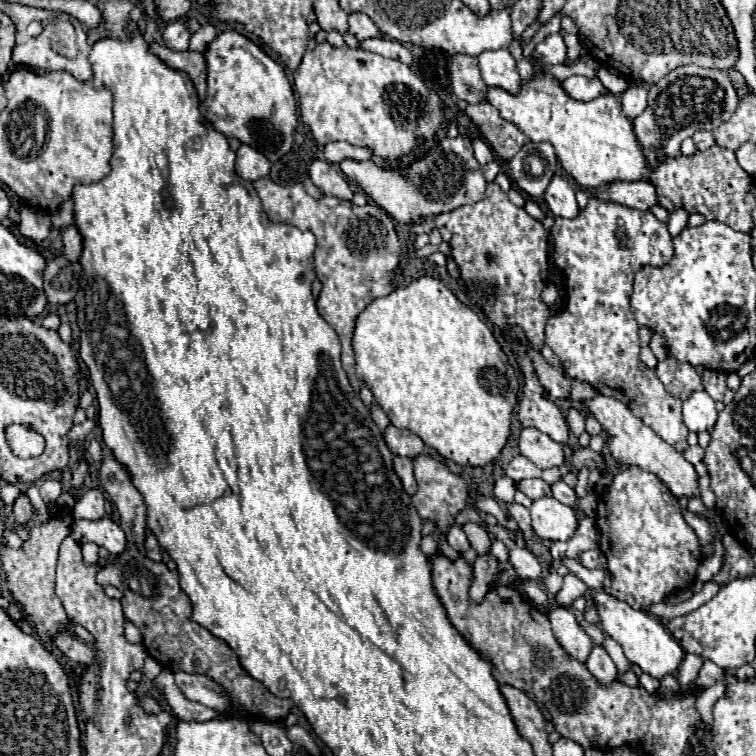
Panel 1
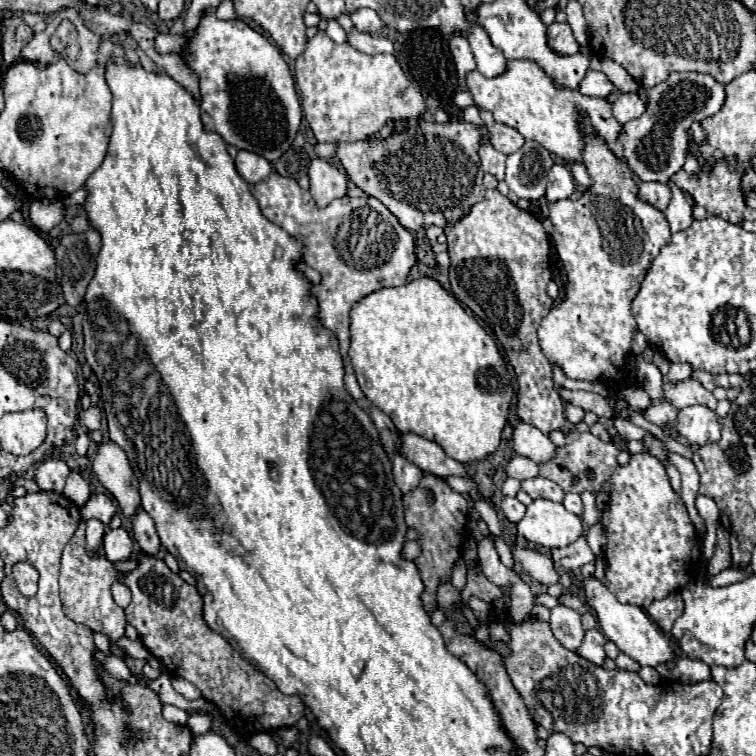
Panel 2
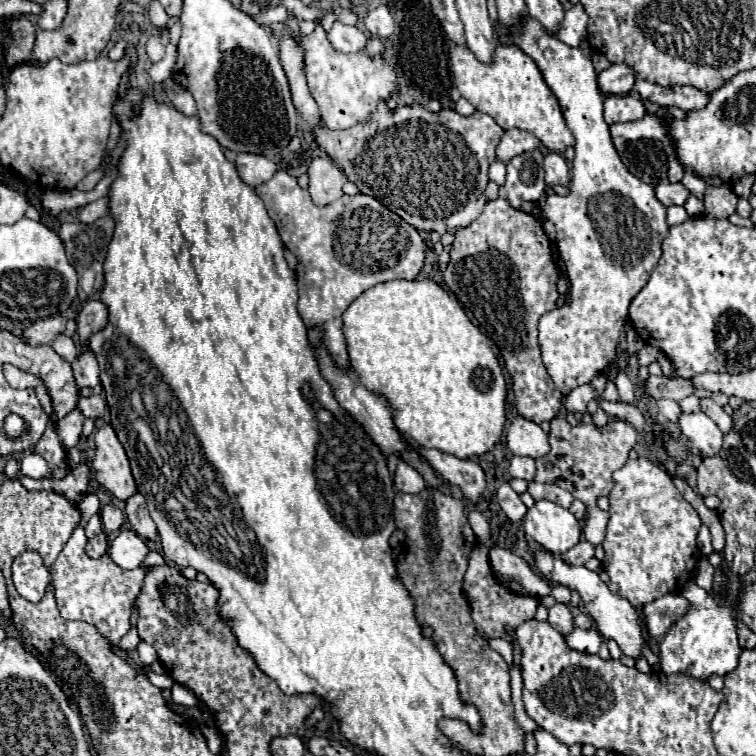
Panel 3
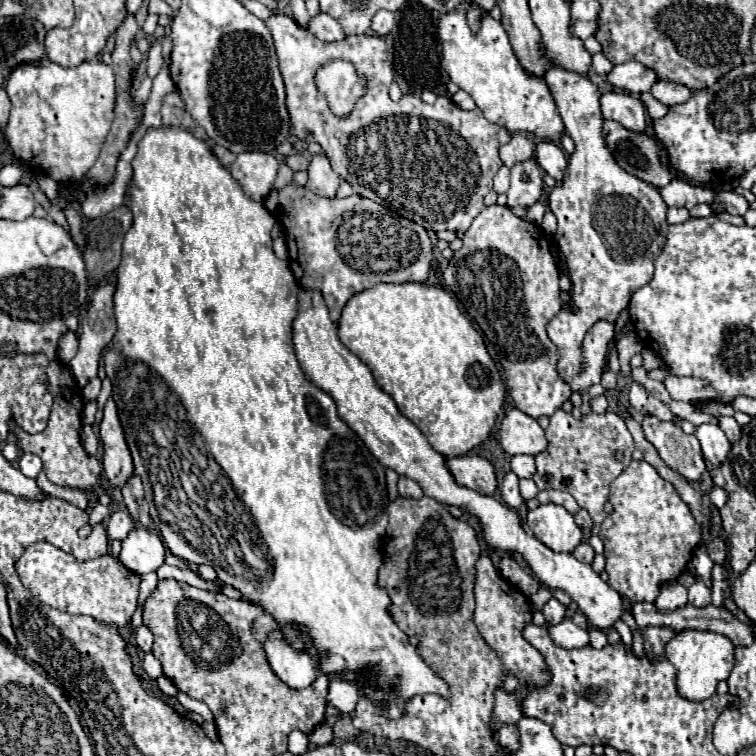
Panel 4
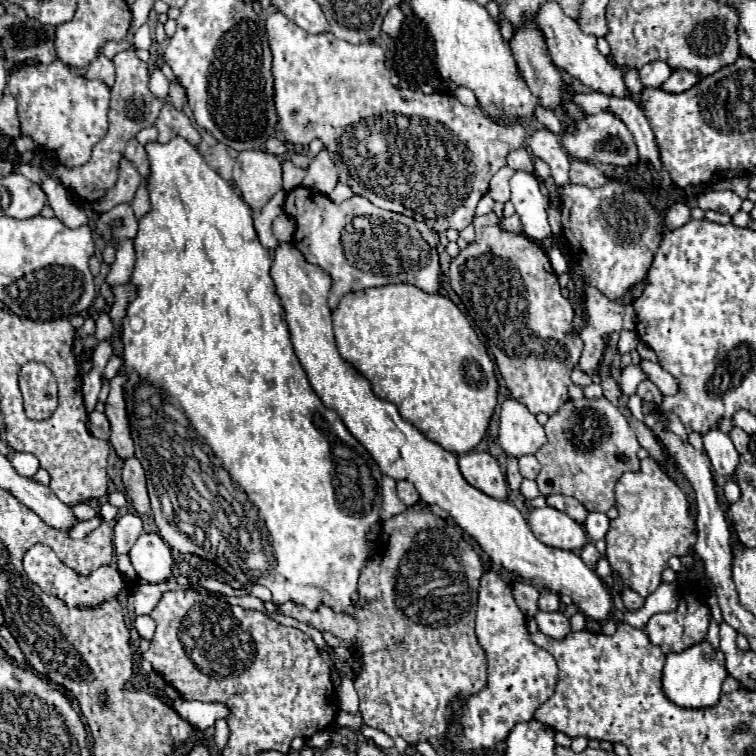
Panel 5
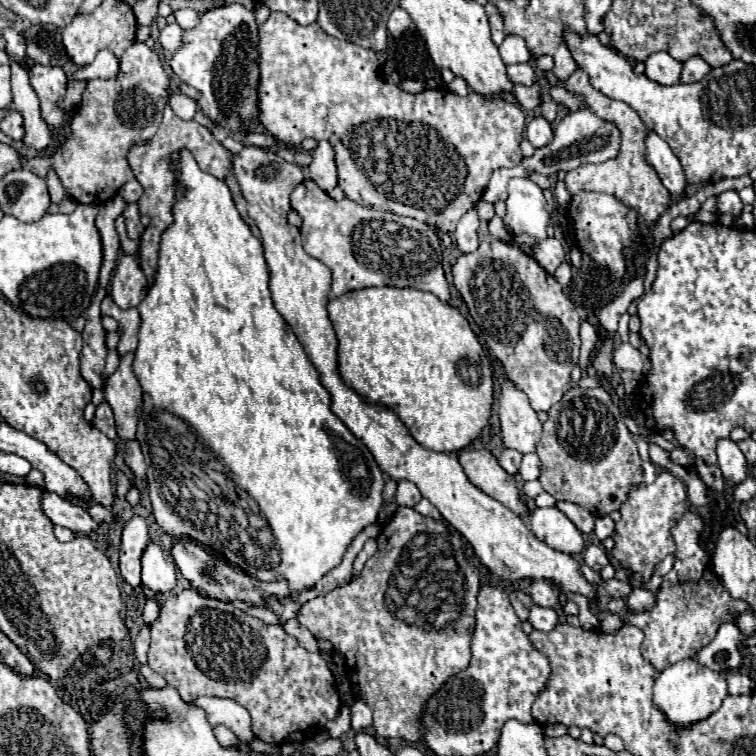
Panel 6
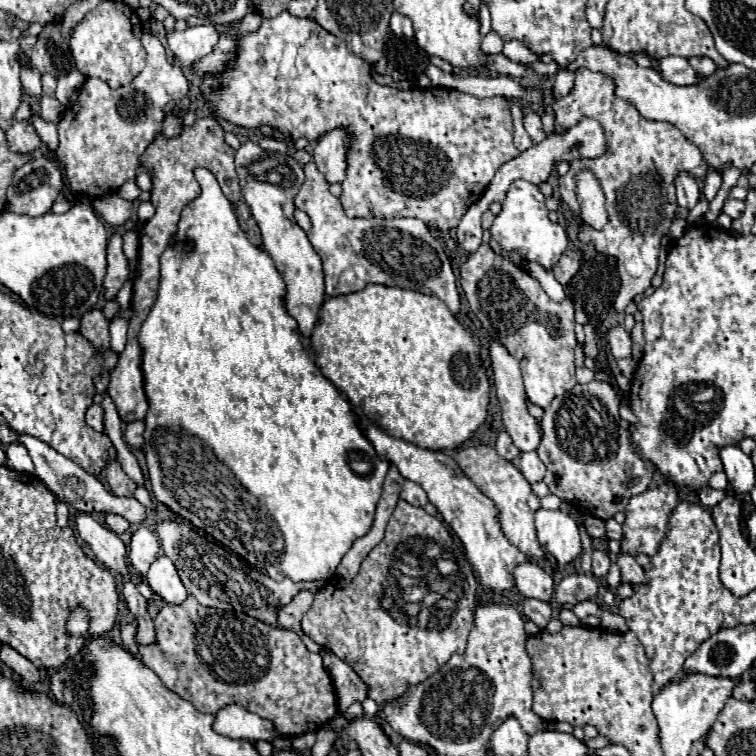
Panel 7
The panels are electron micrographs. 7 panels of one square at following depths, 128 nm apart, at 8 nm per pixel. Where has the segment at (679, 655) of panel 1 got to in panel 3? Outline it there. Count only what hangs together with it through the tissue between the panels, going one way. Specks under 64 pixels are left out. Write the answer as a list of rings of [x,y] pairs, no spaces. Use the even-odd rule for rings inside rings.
[[[536,550],[534,552],[534,562],[536,562],[536,568],[542,572],[542,576],[554,584],[562,584],[570,590],[576,590],[582,598],[582,604],[588,612],[588,616],[596,622],[596,628],[598,632],[604,636],[604,638],[612,638],[618,642],[618,646],[622,648],[622,652],[626,656],[632,656],[632,658],[638,658],[642,656],[642,644],[644,644],[644,636],[642,636],[642,626],[640,626],[640,616],[638,612],[634,610],[634,606],[608,590],[608,586],[600,580],[600,576],[592,570],[588,570],[586,566],[574,566],[574,564],[568,564],[564,558],[560,556],[554,556],[550,552],[544,552],[544,550]]]

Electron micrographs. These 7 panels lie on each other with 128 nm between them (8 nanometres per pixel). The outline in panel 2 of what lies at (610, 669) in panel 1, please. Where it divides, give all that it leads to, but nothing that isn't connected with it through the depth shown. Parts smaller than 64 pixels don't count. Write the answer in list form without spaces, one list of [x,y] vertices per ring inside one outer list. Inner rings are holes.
[[[594,628],[594,630],[588,630],[584,634],[584,640],[582,640],[582,646],[578,648],[578,654],[598,666],[602,666],[606,654],[604,654],[604,644],[606,644],[606,638]]]

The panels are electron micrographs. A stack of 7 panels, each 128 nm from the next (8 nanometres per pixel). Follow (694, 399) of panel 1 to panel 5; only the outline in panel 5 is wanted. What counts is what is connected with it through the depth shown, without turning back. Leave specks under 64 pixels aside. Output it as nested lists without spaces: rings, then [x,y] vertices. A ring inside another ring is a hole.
[[[712,430],[708,434],[704,434],[704,448],[712,460],[714,472],[726,478],[732,478],[738,466],[738,452],[730,440],[730,436],[726,436],[720,430]]]

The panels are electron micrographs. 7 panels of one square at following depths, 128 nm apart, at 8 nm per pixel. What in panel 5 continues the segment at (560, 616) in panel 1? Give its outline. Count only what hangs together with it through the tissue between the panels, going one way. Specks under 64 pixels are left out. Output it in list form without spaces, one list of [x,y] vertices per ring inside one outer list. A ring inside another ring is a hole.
[[[542,590],[540,600],[538,600],[538,608],[546,610],[546,612],[556,612],[560,608],[560,596],[556,592]]]

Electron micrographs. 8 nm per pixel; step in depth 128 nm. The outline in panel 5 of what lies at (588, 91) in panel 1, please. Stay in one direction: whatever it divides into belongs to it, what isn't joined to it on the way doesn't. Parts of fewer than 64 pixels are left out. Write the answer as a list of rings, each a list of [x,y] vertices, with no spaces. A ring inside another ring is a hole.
[[[654,60],[654,62],[650,62],[650,64],[646,64],[646,66],[640,68],[640,80],[642,80],[644,86],[658,88],[658,86],[662,86],[662,84],[668,80],[668,76],[670,76],[672,72],[674,72],[674,70],[672,70],[666,62]]]

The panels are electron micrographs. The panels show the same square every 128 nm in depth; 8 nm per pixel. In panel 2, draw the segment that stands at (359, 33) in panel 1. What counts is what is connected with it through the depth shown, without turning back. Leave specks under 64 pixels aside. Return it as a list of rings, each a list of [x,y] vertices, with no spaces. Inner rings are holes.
[[[360,8],[356,12],[350,14],[352,22],[356,28],[360,28],[360,32],[368,32],[368,34],[380,34],[384,30],[384,22],[382,18],[370,10],[370,8]]]

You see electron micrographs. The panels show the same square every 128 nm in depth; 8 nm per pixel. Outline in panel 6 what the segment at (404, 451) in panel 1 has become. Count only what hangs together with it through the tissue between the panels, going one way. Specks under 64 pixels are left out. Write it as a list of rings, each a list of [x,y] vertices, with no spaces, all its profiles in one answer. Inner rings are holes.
[[[460,450],[458,460],[468,476],[468,480],[492,496],[494,500],[502,502],[520,518],[528,516],[526,504],[520,500],[520,492],[516,486],[514,476],[510,476],[494,458],[490,450]]]

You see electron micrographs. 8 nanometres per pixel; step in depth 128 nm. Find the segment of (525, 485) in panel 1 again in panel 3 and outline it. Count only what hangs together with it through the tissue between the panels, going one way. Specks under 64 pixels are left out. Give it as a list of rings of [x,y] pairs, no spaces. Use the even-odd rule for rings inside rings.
[[[530,482],[528,486],[528,492],[534,500],[550,500],[550,502],[556,502],[560,504],[562,508],[570,508],[572,504],[572,494],[556,484],[540,484],[540,482]]]

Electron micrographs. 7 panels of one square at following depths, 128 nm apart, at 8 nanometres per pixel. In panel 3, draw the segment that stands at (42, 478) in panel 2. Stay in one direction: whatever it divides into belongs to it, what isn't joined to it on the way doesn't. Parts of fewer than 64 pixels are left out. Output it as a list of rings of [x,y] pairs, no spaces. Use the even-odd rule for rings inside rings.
[[[78,409],[72,410],[56,424],[58,438],[67,451],[75,447],[81,438],[85,417]],[[30,452],[24,456],[22,464],[20,464],[20,472],[24,476],[30,476],[30,478],[44,478],[44,476],[50,476],[48,472],[48,464],[42,456],[38,456],[36,452]]]

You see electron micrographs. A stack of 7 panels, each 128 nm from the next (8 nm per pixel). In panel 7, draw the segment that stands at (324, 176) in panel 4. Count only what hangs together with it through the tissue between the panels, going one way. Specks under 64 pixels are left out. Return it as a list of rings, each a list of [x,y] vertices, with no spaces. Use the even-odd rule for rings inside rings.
[[[336,128],[326,132],[314,146],[314,162],[330,184],[342,182],[346,176],[346,154],[350,148],[350,138],[352,134],[346,128]]]

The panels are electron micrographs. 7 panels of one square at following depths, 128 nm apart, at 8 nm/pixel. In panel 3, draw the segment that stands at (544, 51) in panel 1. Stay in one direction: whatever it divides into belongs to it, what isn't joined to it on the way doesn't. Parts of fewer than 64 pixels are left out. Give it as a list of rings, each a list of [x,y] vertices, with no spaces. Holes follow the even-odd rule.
[[[574,4],[564,18],[564,24],[560,24],[556,38],[562,40],[568,46],[580,46],[582,38],[586,36],[588,28],[588,14],[582,4]]]

